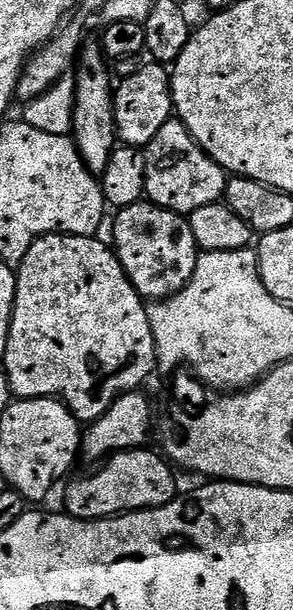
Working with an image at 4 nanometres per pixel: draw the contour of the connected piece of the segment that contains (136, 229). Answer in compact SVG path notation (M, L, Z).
M151 202L131 204L115 213L116 225L112 236L116 239L114 251L125 274L145 301L167 300L180 292L194 274L198 249L194 230L181 213L171 212Z

